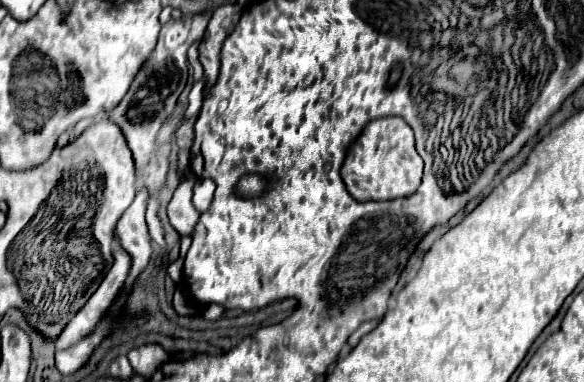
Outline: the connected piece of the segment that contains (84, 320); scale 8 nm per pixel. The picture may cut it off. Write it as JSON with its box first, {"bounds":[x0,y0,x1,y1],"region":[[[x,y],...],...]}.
{"bounds":[55,240,131,350],"region":[[[115,240],[113,258],[115,258],[115,262],[113,262],[111,270],[107,272],[107,276],[103,278],[103,282],[99,284],[99,288],[95,290],[95,294],[75,314],[75,318],[67,324],[67,328],[63,330],[63,334],[57,338],[57,342],[55,342],[57,348],[65,350],[65,348],[73,346],[73,342],[79,342],[81,338],[85,338],[85,334],[91,334],[95,330],[97,322],[107,314],[107,310],[119,298],[119,294],[123,290],[123,284],[125,284],[125,280],[129,276],[131,256],[121,248],[121,244],[117,240]]]}

